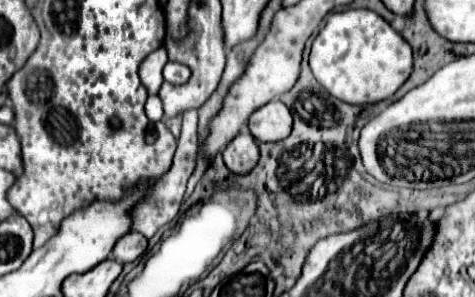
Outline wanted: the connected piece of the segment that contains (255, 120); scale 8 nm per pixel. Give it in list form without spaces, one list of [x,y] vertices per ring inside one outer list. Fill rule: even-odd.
[[[276,100],[258,108],[250,116],[248,126],[258,142],[280,142],[290,136],[292,116],[290,110],[280,100]]]

